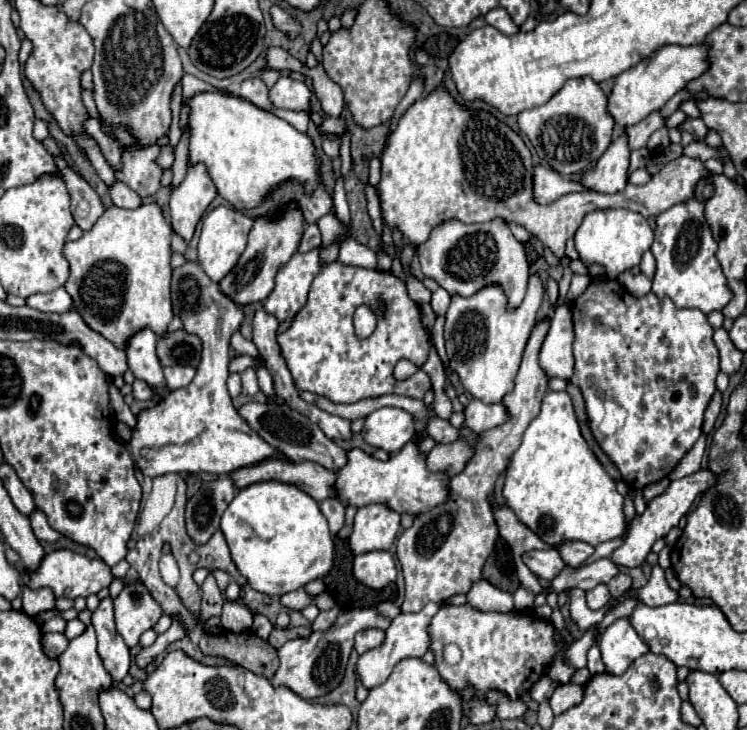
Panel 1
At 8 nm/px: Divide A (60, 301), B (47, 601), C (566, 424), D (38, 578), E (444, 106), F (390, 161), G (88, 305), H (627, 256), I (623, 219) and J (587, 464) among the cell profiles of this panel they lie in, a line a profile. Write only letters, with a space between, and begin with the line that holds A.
A
B
C J
D
E F
G
H I

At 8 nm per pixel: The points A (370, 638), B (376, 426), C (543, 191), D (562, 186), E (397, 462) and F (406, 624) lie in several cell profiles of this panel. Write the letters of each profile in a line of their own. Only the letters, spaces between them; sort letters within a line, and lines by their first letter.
A
B
C D
E
F

